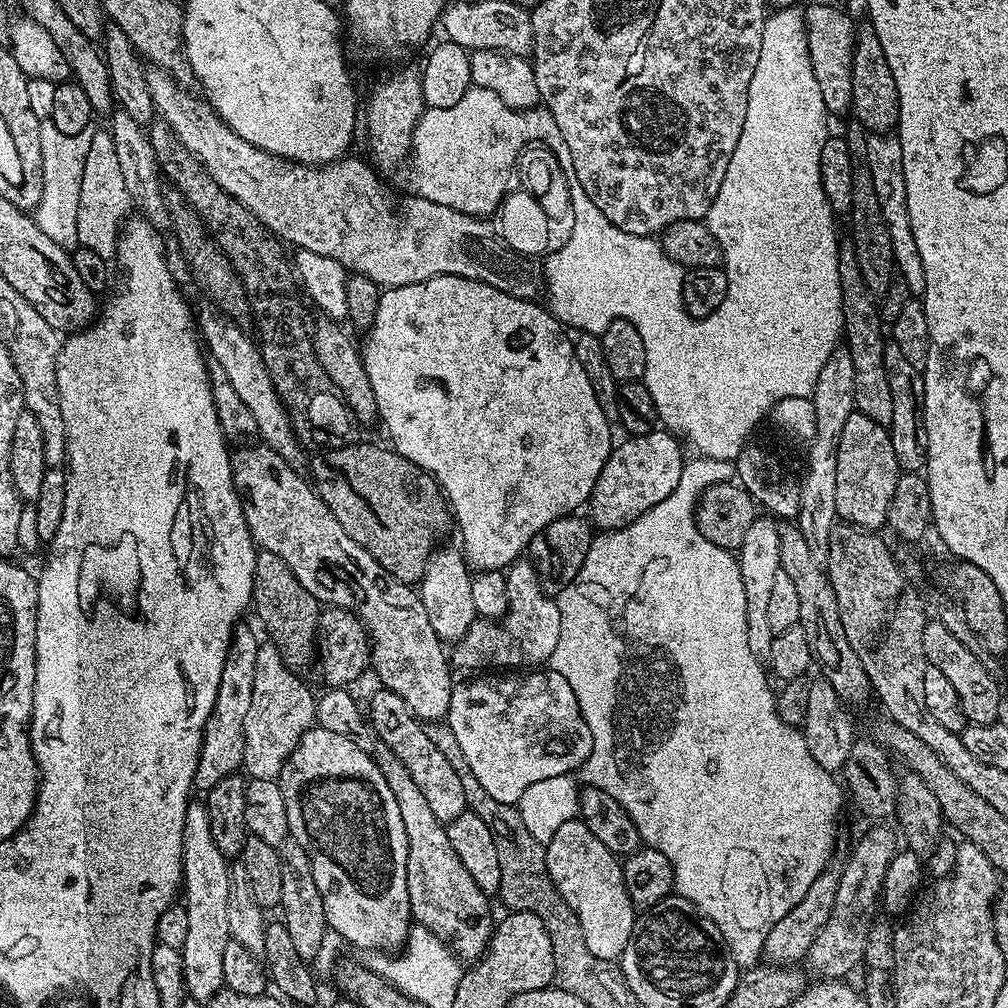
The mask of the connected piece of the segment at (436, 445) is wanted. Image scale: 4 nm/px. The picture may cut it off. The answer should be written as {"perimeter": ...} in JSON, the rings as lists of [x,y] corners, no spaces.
{"perimeter":[[[435,276],[426,282],[386,288],[380,293],[378,314],[374,314],[374,322],[367,329],[368,341],[362,344],[366,378],[370,378],[370,386],[376,391],[379,423],[388,427],[388,436],[393,440],[391,443],[395,451],[414,462],[423,472],[429,472],[440,485],[455,527],[456,524],[460,527],[462,555],[468,561],[469,569],[476,572],[507,569],[525,555],[533,538],[550,526],[550,522],[573,515],[583,504],[585,507],[592,499],[594,482],[598,482],[598,474],[602,474],[602,466],[606,466],[614,447],[613,425],[594,399],[590,378],[584,376],[582,362],[577,361],[573,337],[567,334],[565,325],[543,303],[514,298],[502,290],[494,290],[494,286],[486,282],[461,276]]]}

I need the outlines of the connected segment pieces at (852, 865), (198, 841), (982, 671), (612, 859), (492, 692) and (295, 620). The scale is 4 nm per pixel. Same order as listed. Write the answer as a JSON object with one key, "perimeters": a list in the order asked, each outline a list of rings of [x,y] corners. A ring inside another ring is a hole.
{"perimeters":[[[[872,826],[869,832],[862,833],[844,868],[839,869],[840,881],[838,894],[834,894],[834,910],[830,910],[830,919],[826,926],[822,926],[818,938],[814,938],[814,946],[810,946],[806,957],[807,971],[811,975],[813,972],[821,981],[843,981],[847,972],[861,967],[866,942],[878,916],[876,906],[878,910],[887,868],[898,853],[897,833],[884,827],[888,826]]],[[[189,803],[186,810],[182,862],[184,863],[182,903],[190,925],[184,947],[180,949],[184,967],[184,990],[191,999],[197,1000],[201,1006],[204,1006],[224,987],[222,957],[226,951],[226,942],[233,939],[230,934],[227,910],[228,894],[230,894],[228,877],[230,860],[214,843],[214,838],[210,834],[208,809],[203,803]]],[[[939,618],[927,621],[922,630],[922,654],[926,654],[929,668],[942,670],[942,674],[954,686],[958,694],[958,702],[962,702],[962,714],[966,714],[969,724],[994,724],[1000,716],[1000,686],[992,677],[987,666],[975,655],[973,649],[968,648]]],[[[577,818],[562,822],[562,826],[554,830],[554,838],[550,838],[546,846],[546,870],[566,906],[574,910],[590,954],[603,960],[619,961],[630,942],[638,915],[630,902],[630,894],[626,894],[621,861],[613,852],[606,850],[606,846],[602,846],[590,826]]],[[[524,670],[519,674],[484,674],[481,680],[469,684],[453,683],[450,694],[450,710],[446,723],[454,730],[458,746],[466,754],[466,762],[472,773],[493,798],[503,804],[519,805],[523,792],[534,782],[555,776],[567,776],[568,768],[579,769],[590,758],[594,738],[570,682],[562,674],[551,670]]],[[[263,549],[256,555],[252,608],[254,612],[256,610],[261,626],[268,631],[267,639],[276,645],[285,660],[295,662],[317,659],[316,627],[320,621],[321,603],[300,584],[294,572],[280,556]]]]}

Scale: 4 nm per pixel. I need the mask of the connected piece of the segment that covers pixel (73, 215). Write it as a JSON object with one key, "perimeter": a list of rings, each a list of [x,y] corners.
{"perimeter":[[[51,122],[40,125],[42,140],[42,194],[34,209],[34,219],[38,222],[38,230],[44,231],[58,246],[72,250],[78,245],[78,190],[82,190],[82,166],[86,166],[86,153],[90,151],[90,138],[94,138],[97,129],[88,127],[78,130],[78,134],[62,134],[58,126]]]}

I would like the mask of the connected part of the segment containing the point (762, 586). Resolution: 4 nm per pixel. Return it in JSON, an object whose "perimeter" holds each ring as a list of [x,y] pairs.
{"perimeter":[[[761,515],[750,526],[746,534],[746,542],[738,550],[740,573],[742,582],[746,586],[746,614],[748,615],[748,629],[746,630],[746,642],[750,646],[750,654],[761,662],[767,662],[770,658],[770,646],[773,633],[770,630],[770,621],[766,618],[766,610],[770,603],[770,589],[774,586],[774,574],[780,570],[780,524],[771,515]]]}

